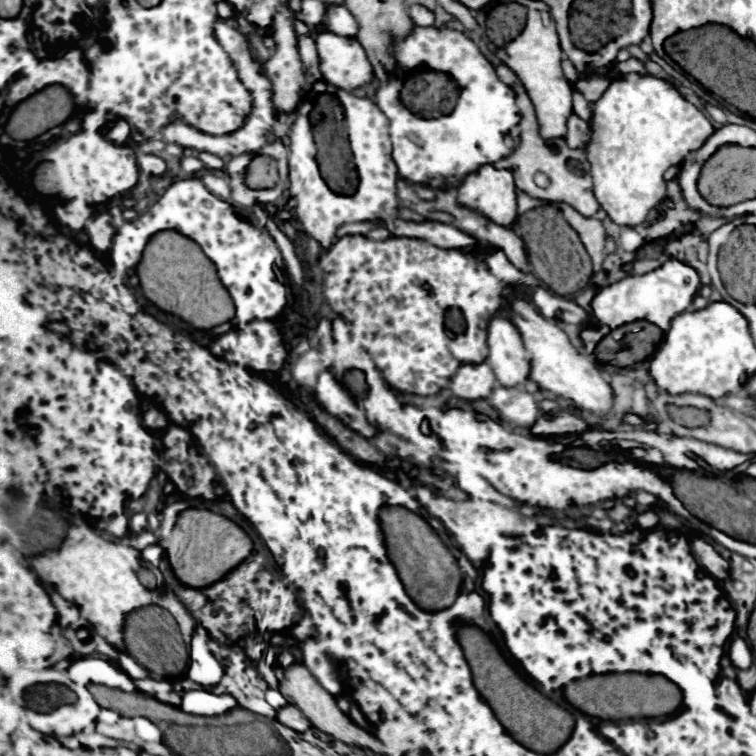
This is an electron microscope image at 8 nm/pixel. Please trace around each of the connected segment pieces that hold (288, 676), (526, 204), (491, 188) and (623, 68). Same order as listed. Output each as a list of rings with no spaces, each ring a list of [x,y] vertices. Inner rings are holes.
[[[292,665],[284,671],[284,679],[280,681],[280,693],[290,701],[294,703],[306,717],[308,721],[312,723],[312,727],[332,735],[334,739],[338,741],[344,741],[348,745],[356,745],[356,747],[362,747],[362,749],[372,749],[374,753],[384,753],[384,745],[370,733],[366,733],[364,729],[360,729],[356,723],[352,723],[336,705],[334,697],[316,681],[316,677],[304,667],[304,665]]]
[[[518,191],[518,213],[526,213],[534,207],[538,207],[538,201],[532,199],[530,195],[526,195],[524,191]]]
[[[482,165],[478,171],[466,175],[458,189],[458,203],[508,227],[518,217],[514,175],[508,169]]]
[[[630,57],[624,63],[616,63],[614,69],[616,69],[616,73],[644,73],[644,63],[636,57]]]

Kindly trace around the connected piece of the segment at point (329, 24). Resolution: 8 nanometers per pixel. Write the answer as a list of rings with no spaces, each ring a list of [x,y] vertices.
[[[328,5],[324,25],[328,31],[338,33],[342,37],[356,37],[356,33],[358,33],[358,25],[356,25],[352,13],[344,5]]]

